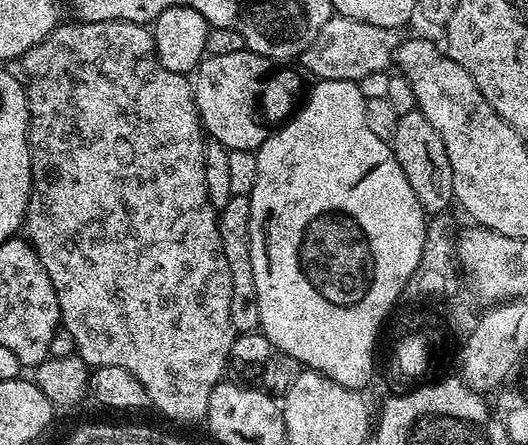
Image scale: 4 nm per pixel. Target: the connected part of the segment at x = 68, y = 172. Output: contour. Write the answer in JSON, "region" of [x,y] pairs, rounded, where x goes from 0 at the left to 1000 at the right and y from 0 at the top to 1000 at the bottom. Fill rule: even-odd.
{"region":[[[140,45],[133,58],[123,56],[112,54],[106,58],[85,88],[61,103],[44,124],[44,142],[47,139],[47,175],[44,173],[47,227],[55,231],[55,357],[59,360],[59,387],[63,389],[63,418],[55,427],[55,463],[47,472],[44,501],[45,524],[51,528],[53,542],[63,546],[81,602],[89,602],[89,620],[97,620],[97,638],[104,647],[104,665],[112,674],[116,733],[134,746],[134,755],[140,757],[144,796],[172,827],[216,822],[248,836],[248,845],[256,845],[256,854],[263,854],[263,863],[271,863],[288,919],[297,919],[301,928],[314,930],[316,937],[330,939],[335,948],[373,948],[379,939],[383,946],[396,928],[400,881],[411,870],[413,858],[420,856],[434,820],[434,793],[438,791],[445,744],[438,728],[438,611],[430,602],[430,575],[422,575],[422,548],[411,510],[413,474],[403,470],[403,461],[398,458],[392,440],[392,413],[388,411],[390,312],[384,308],[381,263],[373,256],[373,227],[366,220],[360,178],[352,169],[333,166],[322,162],[318,153],[309,153],[294,108],[288,65],[280,56],[263,49],[235,49],[233,45],[203,45],[201,49]]]}

